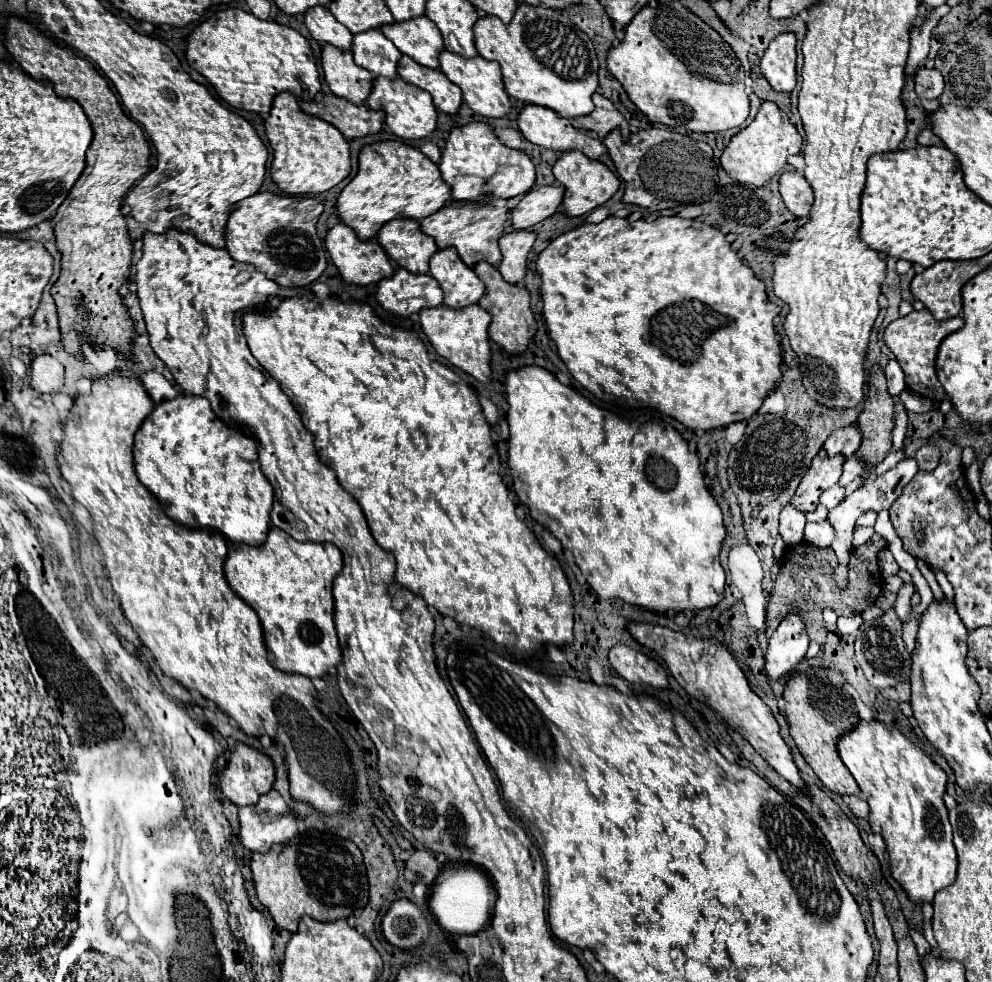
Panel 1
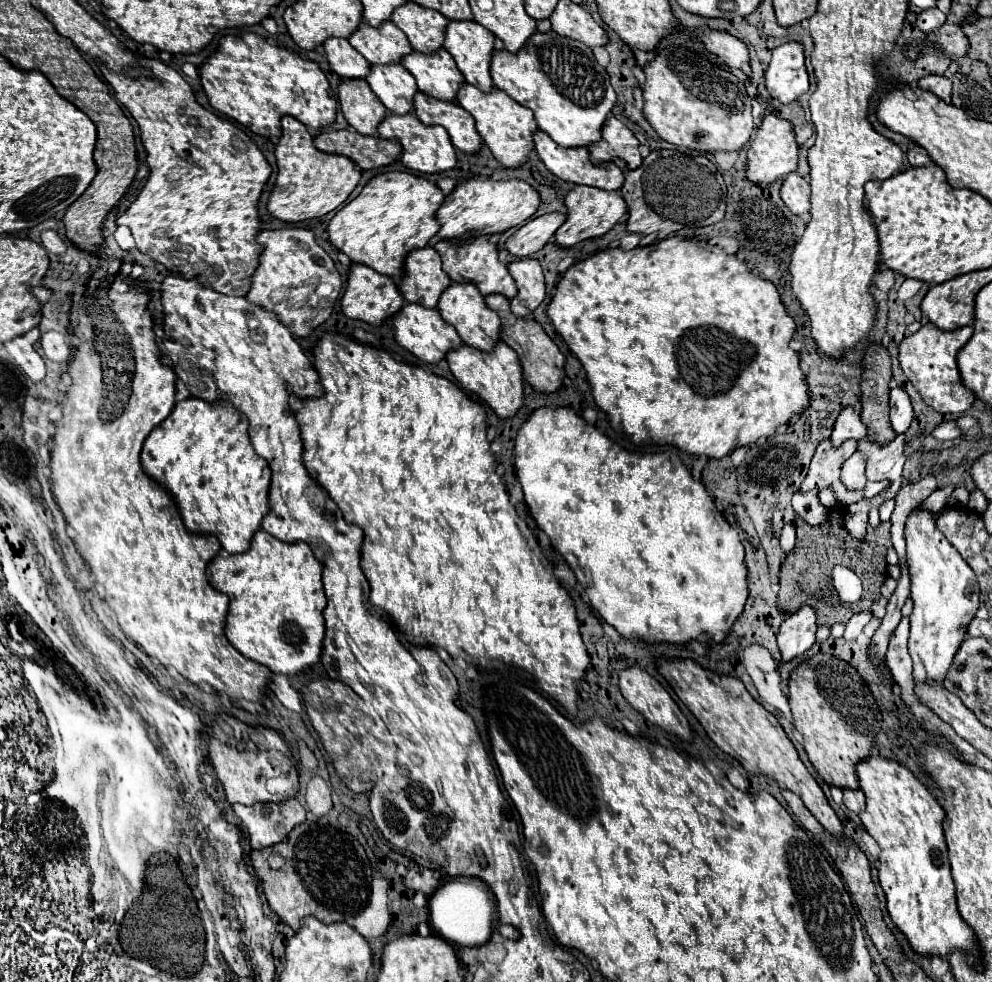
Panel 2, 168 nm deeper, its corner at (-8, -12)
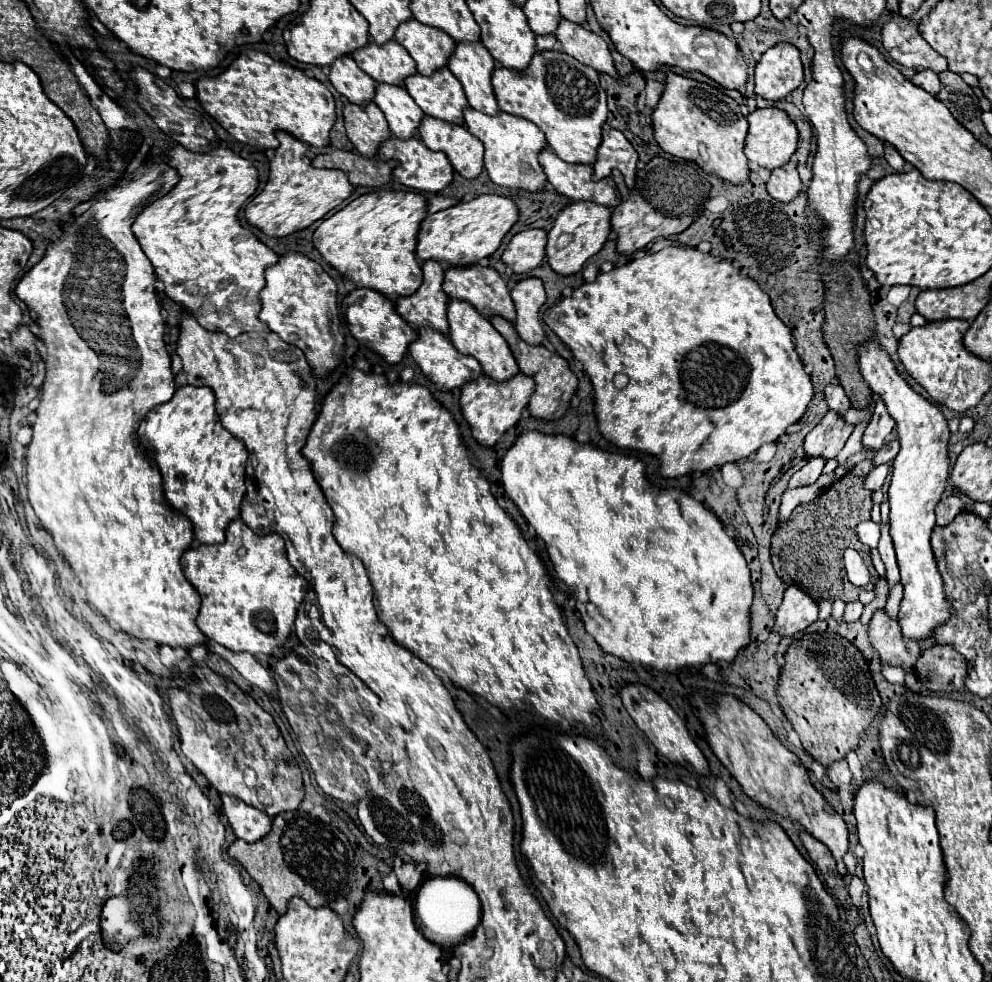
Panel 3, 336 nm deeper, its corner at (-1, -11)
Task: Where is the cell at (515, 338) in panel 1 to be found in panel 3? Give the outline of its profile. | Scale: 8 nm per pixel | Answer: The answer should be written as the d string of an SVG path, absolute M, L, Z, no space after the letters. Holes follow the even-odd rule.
M491 316L491 324L501 332L501 336L507 340L517 364L519 364L519 370L523 370L527 376L533 376L537 388L529 400L529 412L535 416L535 418L543 418L543 420L559 420L567 408L569 408L569 400L577 388L577 376L571 372L569 364L565 358L561 358L559 354L547 350L545 346L531 346L527 344L513 328L511 322L507 322L505 318L501 316Z

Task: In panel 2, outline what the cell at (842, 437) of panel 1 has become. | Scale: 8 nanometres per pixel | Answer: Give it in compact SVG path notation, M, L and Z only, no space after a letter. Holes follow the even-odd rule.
M844 407L834 423L834 429L832 429L832 435L830 435L830 441L838 447L842 445L842 441L846 439L862 439L866 437L866 427L864 423L860 421L860 413L854 409L854 407Z

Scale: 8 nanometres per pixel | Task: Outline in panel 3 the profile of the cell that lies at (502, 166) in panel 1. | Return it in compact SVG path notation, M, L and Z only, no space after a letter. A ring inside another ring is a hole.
M483 194L469 202L455 204L453 208L439 210L429 214L419 230L419 244L417 244L417 258L437 260L445 264L471 264L483 256L491 256L503 236L511 230L511 226L519 220L519 208L515 200L499 194Z

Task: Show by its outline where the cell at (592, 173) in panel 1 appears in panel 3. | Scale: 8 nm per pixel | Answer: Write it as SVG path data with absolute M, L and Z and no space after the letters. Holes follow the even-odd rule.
M587 200L567 204L559 212L553 228L547 234L547 254L545 254L547 264L563 276L579 272L581 266L593 254L597 254L601 250L601 246L605 244L605 240L611 232L611 220L609 218L611 218L611 210L603 204L595 204L595 202L587 202Z

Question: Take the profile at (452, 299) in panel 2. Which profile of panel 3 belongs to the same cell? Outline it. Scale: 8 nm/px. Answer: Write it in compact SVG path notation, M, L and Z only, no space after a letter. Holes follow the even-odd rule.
M451 298L447 302L447 322L449 322L449 340L453 342L453 346L463 354L475 356L485 374L489 374L495 380L507 380L511 374L515 374L519 370L505 338L469 302Z

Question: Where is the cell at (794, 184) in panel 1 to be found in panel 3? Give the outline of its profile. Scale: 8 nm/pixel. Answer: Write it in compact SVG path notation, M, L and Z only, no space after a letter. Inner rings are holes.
M787 162L783 168L771 170L767 192L779 202L791 202L801 192L801 178L795 162Z

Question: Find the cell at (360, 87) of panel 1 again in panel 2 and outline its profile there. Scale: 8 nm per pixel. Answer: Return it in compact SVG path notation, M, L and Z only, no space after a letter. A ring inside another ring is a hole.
M344 79L338 87L338 99L342 113L350 127L362 135L376 135L380 121L388 115L386 107L370 91L364 79Z

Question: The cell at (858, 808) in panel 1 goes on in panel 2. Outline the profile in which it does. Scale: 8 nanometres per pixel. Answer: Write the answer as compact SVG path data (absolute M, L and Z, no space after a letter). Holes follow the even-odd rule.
M844 789L842 793L844 793L844 797L842 797L844 805L846 805L850 811L860 813L862 807L864 807L864 793L862 793L862 789Z

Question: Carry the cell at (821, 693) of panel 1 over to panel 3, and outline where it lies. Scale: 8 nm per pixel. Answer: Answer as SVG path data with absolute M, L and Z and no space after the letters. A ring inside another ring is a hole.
M829 632L805 634L803 640L797 640L789 646L785 654L785 666L779 676L777 698L779 698L783 714L791 722L793 730L799 734L803 748L811 754L815 762L823 764L825 768L829 768L833 762L845 760L847 752L857 748L861 734L869 728L869 724L877 718L881 710L881 698L877 694L877 688L869 674L869 666L865 658L845 638L837 634L829 634Z

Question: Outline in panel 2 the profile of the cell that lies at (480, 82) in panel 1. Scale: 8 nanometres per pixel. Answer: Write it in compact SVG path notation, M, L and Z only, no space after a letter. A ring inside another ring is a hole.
M464 83L458 91L458 103L474 117L476 129L482 135L486 147L492 151L492 155L500 161L502 167L506 169L518 169L528 163L530 153L534 151L534 141L532 135L538 131L538 125L534 121L534 115L530 109L518 105L512 101L504 91L492 89L490 93L482 93L474 85Z

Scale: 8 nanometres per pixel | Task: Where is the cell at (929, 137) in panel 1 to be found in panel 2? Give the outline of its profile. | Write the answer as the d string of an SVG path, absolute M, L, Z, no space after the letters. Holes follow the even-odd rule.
M914 145L910 151L908 151L908 163L912 165L912 167L924 167L924 165L930 165L932 163L932 159L930 157L926 157L928 153L924 153L924 149L922 147L918 147L918 145Z

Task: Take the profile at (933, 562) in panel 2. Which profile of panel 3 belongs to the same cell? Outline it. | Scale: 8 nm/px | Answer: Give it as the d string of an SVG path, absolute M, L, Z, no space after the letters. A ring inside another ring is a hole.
M867 342L861 346L859 368L865 382L883 398L889 414L897 422L901 450L893 460L889 486L889 520L891 538L901 570L901 582L905 588L899 612L899 626L905 640L921 642L933 638L935 628L939 624L945 624L955 614L955 608L945 594L945 582L931 548L931 534L937 526L935 504L939 502L949 476L949 428L941 410L909 388L909 384L897 374L891 358L875 342Z

